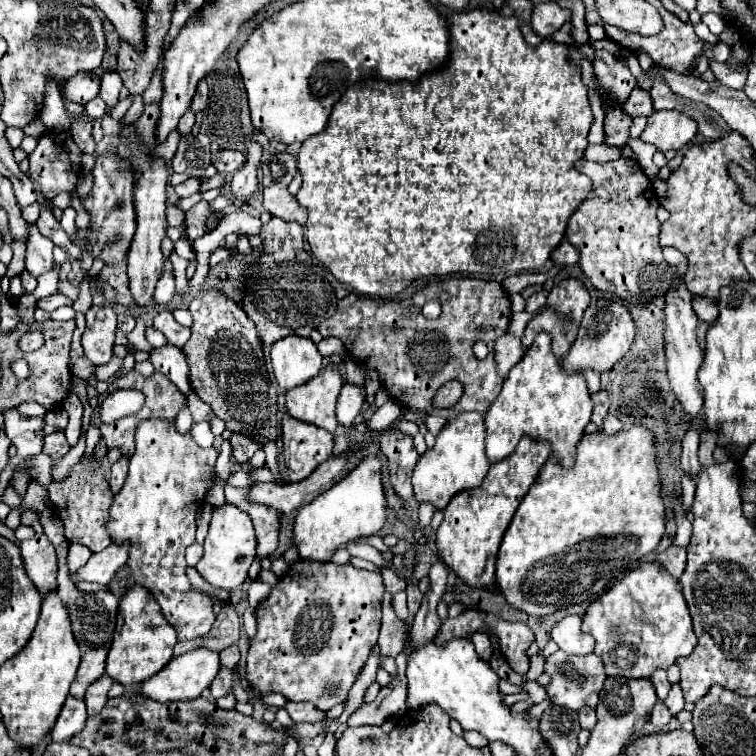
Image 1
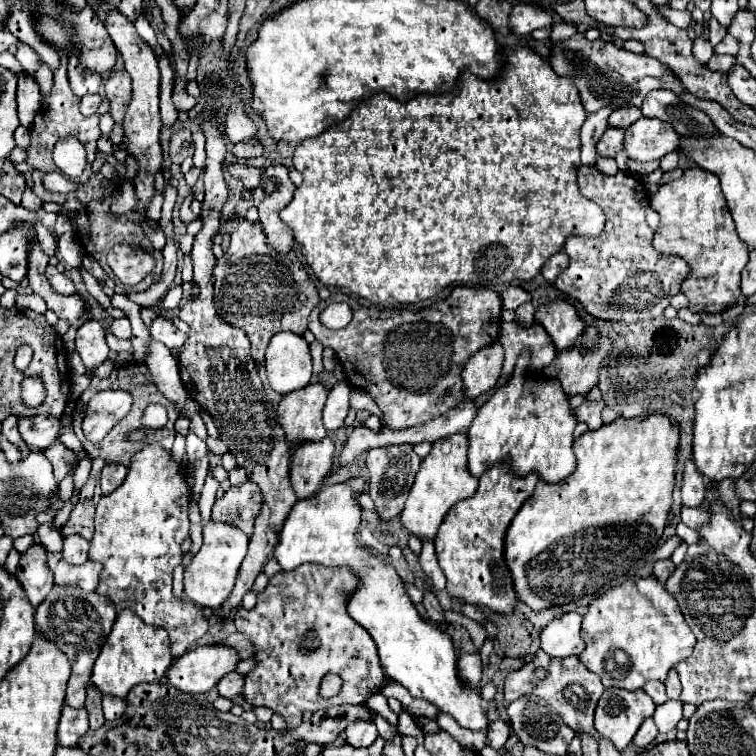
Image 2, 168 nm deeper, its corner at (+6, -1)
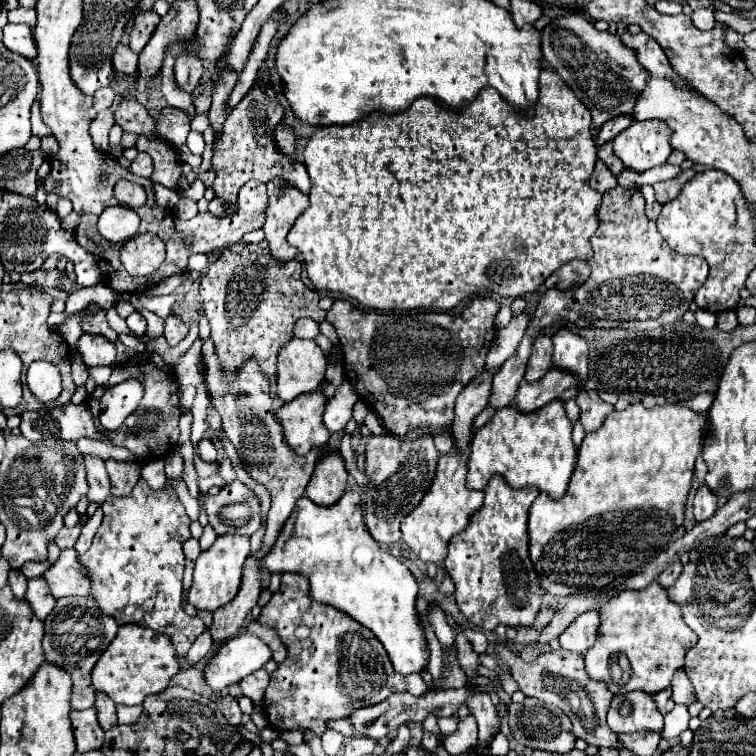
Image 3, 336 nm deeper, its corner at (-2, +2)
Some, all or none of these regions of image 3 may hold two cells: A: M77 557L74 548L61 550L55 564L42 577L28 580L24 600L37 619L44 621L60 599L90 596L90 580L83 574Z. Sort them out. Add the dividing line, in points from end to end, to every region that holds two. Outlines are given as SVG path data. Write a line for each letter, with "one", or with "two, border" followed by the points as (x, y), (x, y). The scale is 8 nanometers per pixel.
A: two, border (41, 578), (44, 580), (49, 594), (55, 601)

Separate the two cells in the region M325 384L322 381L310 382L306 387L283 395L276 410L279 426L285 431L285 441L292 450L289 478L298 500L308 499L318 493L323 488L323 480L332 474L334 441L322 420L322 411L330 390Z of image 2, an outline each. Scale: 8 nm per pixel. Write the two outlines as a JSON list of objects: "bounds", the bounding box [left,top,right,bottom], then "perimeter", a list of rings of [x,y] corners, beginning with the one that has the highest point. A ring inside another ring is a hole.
[{"bounds":[277,381,330,447],"perimeter":[[[322,381],[285,394],[277,406],[277,419],[283,428],[289,447],[302,441],[319,441],[330,433],[322,420],[322,411],[329,390]]]},{"bounds":[289,435,333,500],"perimeter":[[[328,435],[319,441],[302,441],[291,447],[289,478],[298,500],[318,493],[323,488],[323,480],[332,474],[333,443],[333,437]]]}]

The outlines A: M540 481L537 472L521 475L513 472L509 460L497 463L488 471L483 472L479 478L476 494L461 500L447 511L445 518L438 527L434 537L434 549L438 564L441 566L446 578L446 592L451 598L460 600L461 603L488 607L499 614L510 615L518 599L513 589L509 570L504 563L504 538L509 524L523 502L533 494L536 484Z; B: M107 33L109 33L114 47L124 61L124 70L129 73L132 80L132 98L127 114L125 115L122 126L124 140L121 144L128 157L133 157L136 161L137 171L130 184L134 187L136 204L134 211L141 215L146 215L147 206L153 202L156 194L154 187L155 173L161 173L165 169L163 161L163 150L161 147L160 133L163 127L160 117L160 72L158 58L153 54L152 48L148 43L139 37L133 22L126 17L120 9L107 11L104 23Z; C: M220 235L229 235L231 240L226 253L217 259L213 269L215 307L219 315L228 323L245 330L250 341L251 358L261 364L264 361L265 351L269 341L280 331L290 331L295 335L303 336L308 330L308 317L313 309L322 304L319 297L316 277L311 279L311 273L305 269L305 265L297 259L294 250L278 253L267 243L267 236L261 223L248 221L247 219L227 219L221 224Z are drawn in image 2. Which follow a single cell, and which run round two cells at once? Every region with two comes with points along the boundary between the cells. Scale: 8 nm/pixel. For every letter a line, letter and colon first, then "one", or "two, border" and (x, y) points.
A: one
B: one
C: one

